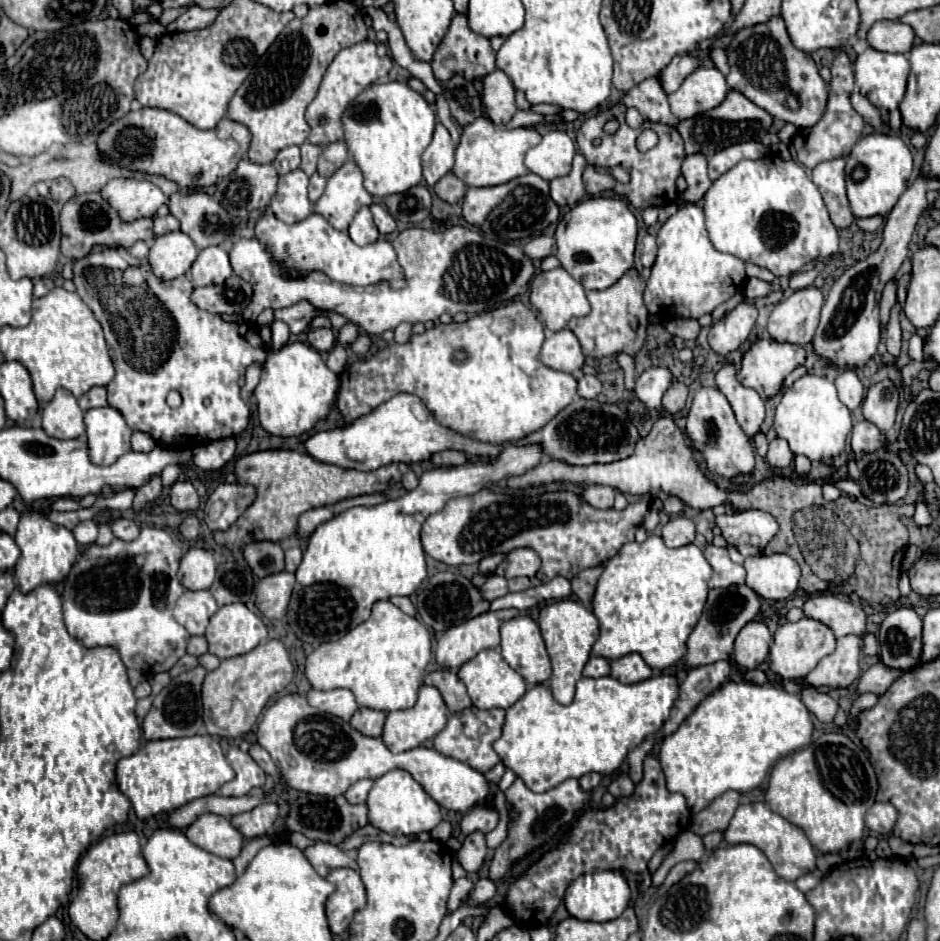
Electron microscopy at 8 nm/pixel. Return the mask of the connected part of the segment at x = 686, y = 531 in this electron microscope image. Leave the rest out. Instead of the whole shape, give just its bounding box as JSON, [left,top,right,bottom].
[662,515,696,547]

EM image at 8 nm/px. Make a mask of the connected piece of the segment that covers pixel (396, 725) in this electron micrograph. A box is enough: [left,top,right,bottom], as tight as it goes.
[382,685,448,753]

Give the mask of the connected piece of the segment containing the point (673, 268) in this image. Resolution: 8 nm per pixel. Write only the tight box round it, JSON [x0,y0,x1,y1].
[644,205,744,319]

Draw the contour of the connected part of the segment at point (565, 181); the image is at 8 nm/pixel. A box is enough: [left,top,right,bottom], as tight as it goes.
[550,155,586,207]

